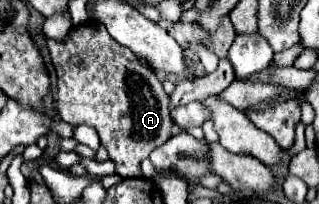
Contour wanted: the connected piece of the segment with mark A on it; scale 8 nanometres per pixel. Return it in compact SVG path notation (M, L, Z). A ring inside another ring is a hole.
M95 22L73 28L65 42L47 40L47 46L57 72L57 108L61 118L75 126L93 126L115 162L115 172L121 178L141 178L139 164L153 148L173 136L171 104L159 78Z

